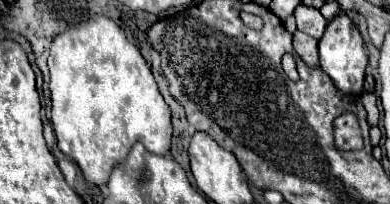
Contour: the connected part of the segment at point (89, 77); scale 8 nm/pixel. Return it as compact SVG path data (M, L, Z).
M93 16L91 20L63 30L55 36L49 54L49 74L51 74L51 122L57 136L59 150L69 156L81 168L83 176L101 186L107 182L115 164L123 162L133 148L141 142L153 154L165 154L171 146L171 114L163 96L157 90L155 78L141 56L139 48L131 44L119 24L107 16Z

